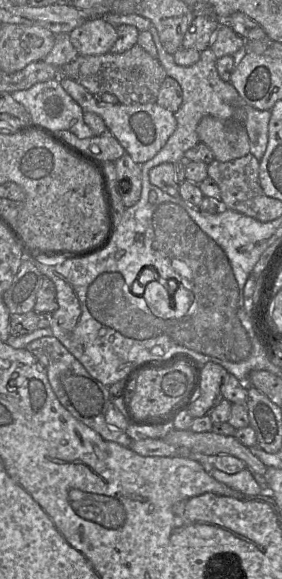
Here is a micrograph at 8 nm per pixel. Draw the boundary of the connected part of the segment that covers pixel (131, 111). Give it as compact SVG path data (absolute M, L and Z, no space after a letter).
M59 78L59 82L84 112L96 113L103 119L107 129L118 140L132 160L139 165L152 159L176 129L177 121L174 113L157 103L133 105L99 103L93 94L77 82L68 78Z

